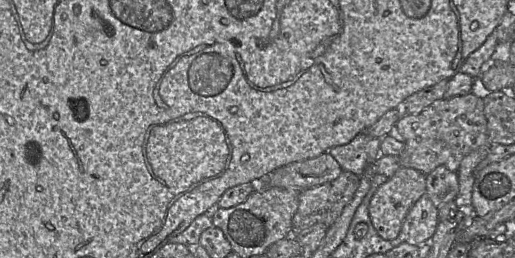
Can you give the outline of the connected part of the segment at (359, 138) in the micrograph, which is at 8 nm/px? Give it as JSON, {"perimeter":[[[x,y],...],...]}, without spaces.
{"perimeter":[[[361,132],[349,143],[332,147],[328,152],[339,162],[344,171],[351,171],[359,177],[365,168],[374,164],[381,156],[381,139]]]}

